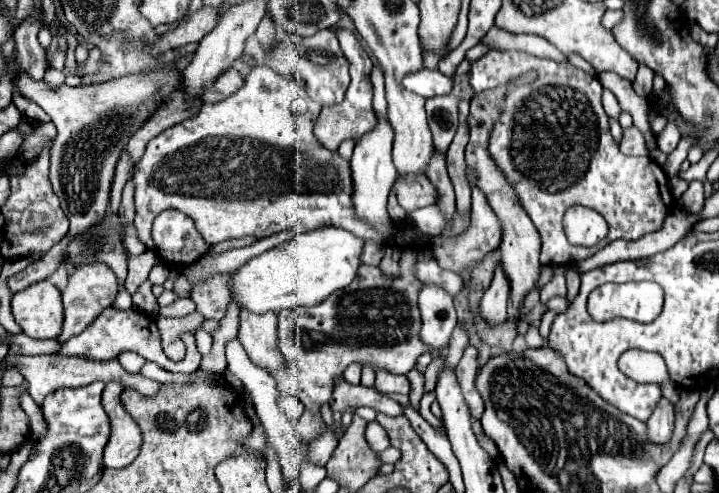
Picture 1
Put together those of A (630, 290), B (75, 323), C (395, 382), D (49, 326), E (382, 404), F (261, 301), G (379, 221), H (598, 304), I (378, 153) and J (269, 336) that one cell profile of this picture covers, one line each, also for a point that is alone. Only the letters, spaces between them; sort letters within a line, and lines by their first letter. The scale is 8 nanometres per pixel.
A H
B
C
D
E
F
G I
J

